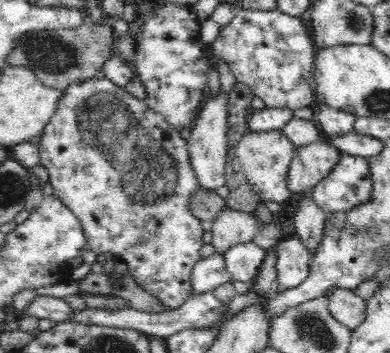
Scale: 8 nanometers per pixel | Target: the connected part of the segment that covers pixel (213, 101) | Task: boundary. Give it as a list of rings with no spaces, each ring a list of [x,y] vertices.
[[[223,88],[219,94],[207,94],[205,102],[199,108],[199,116],[193,122],[193,132],[187,142],[189,158],[193,164],[193,170],[203,186],[203,190],[221,190],[227,186],[227,158],[229,158],[229,92]]]

